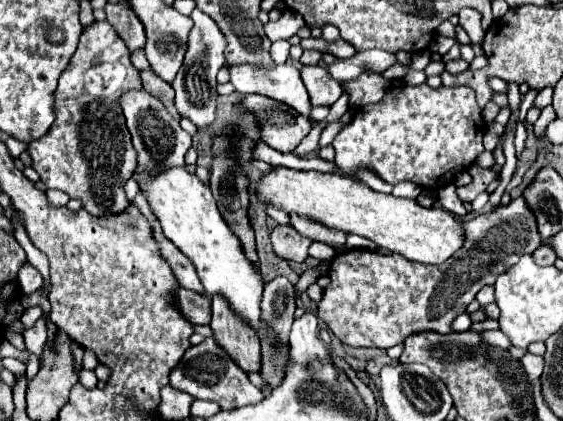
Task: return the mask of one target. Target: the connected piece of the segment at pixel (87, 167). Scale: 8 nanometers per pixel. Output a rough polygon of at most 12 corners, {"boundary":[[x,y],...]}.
{"boundary":[[109,26],[83,30],[51,130],[47,188],[95,216],[129,206],[137,152],[117,96],[143,88]]}

